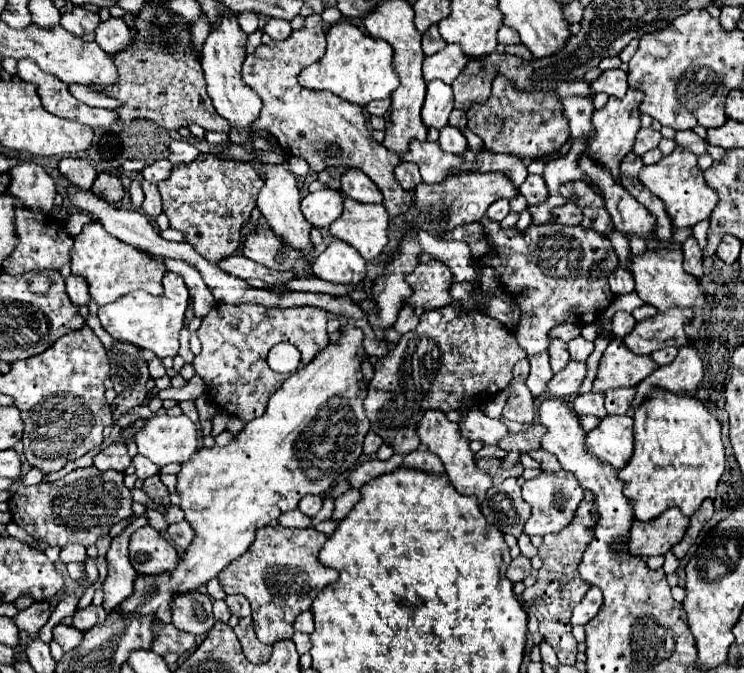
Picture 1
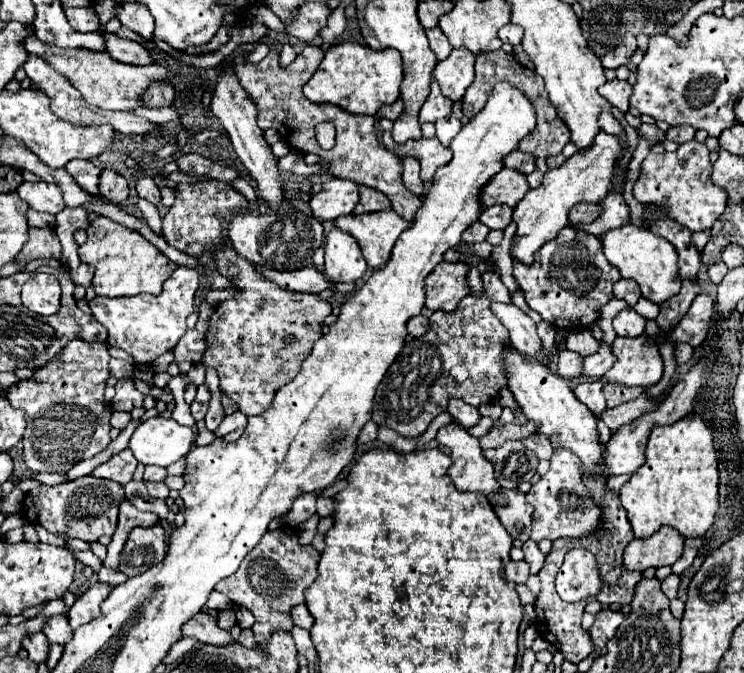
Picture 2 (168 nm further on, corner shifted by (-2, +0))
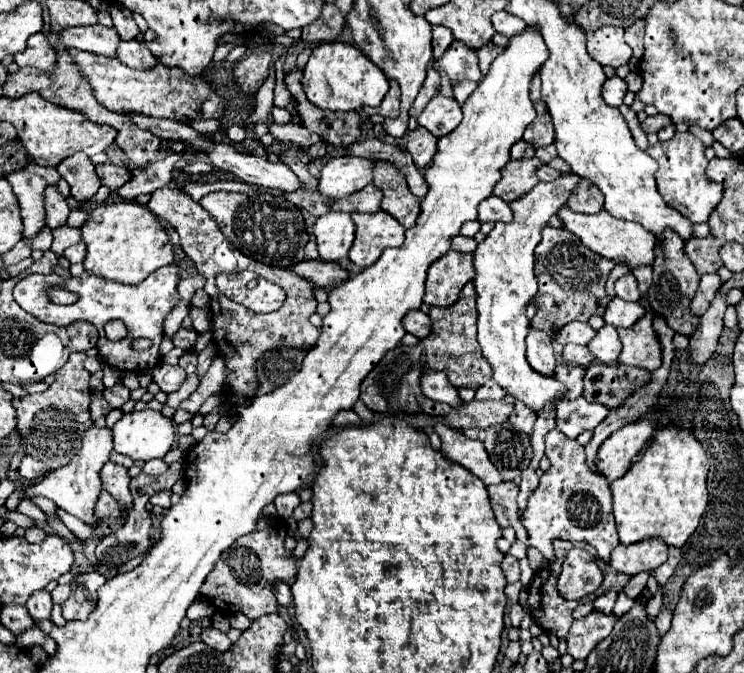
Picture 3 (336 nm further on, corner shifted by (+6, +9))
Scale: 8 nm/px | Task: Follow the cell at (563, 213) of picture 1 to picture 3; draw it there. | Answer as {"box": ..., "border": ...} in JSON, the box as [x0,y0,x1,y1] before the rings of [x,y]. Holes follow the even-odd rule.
{"box":[567,180,603,214],"border":[[[581,180],[573,188],[567,206],[581,214],[597,214],[599,210],[603,210],[603,194],[599,194],[599,188],[593,182]]]}

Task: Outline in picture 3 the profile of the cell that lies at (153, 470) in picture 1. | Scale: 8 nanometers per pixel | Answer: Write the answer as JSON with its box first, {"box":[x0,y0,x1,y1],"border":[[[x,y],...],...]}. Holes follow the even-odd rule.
{"box":[143,460,169,476],"border":[[[151,460],[151,462],[145,462],[145,466],[143,466],[143,472],[145,472],[145,474],[159,476],[159,474],[167,472],[167,468],[169,468],[169,466],[167,466],[163,460]]]}

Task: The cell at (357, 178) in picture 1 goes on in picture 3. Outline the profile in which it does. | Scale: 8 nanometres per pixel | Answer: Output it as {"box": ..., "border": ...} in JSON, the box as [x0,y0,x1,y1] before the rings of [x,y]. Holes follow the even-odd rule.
{"box":[347,184,383,214],"border":[[[373,184],[365,186],[363,190],[359,190],[359,192],[351,194],[351,196],[347,196],[349,204],[353,206],[353,212],[369,212],[369,214],[379,210],[381,198],[383,198],[381,190],[377,186],[373,186]]]}

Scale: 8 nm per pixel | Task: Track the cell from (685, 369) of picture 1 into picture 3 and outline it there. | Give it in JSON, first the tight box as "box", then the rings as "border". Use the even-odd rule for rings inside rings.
{"box":[557,398,607,440],"border":[[[585,398],[563,400],[557,404],[557,430],[567,438],[575,440],[585,430],[593,430],[597,424],[601,424],[607,414],[607,408],[595,402],[587,402]]]}

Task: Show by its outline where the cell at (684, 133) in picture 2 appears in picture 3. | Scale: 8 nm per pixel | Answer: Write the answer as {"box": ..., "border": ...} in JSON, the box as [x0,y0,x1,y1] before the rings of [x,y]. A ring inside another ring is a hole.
{"box":[641,114,671,134],"border":[[[657,114],[657,116],[647,116],[643,122],[641,122],[641,128],[645,134],[649,132],[659,132],[661,128],[665,128],[667,124],[671,124],[671,120],[663,114]]]}

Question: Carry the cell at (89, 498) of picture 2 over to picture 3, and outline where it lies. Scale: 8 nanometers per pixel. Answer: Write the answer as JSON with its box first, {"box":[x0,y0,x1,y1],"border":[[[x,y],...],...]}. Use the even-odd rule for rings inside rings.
{"box":[95,490,123,520],"border":[[[103,490],[101,496],[99,496],[99,502],[97,502],[95,516],[97,516],[99,520],[107,520],[107,518],[119,518],[121,514],[123,514],[123,510],[121,510],[119,502],[117,502],[111,494],[107,494],[107,492]]]}

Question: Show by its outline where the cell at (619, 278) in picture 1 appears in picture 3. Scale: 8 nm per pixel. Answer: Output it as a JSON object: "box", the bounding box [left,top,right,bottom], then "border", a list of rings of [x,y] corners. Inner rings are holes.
{"box":[615,274,641,302],"border":[[[627,274],[627,276],[619,278],[615,282],[615,292],[623,300],[631,300],[631,302],[639,302],[641,300],[641,292],[637,288],[637,280],[635,280],[633,274]]]}

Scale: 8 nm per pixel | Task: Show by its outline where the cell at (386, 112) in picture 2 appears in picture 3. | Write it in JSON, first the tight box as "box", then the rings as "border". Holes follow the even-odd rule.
{"box":[363,80,399,118],"border":[[[391,80],[391,88],[389,88],[387,96],[383,98],[383,102],[375,108],[364,106],[363,110],[369,116],[379,114],[383,118],[397,118],[399,116],[399,84],[395,80]]]}

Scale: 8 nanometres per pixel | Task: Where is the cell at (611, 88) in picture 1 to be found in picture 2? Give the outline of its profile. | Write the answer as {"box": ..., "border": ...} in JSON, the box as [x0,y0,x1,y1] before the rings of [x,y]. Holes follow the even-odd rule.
{"box":[599,79,631,113],"border":[[[613,79],[607,81],[605,85],[599,87],[599,93],[617,109],[621,109],[623,113],[629,109],[629,95],[631,95],[631,85],[627,81],[621,79]]]}

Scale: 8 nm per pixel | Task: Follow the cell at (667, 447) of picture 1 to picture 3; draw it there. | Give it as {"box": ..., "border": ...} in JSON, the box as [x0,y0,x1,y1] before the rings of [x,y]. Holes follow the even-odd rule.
{"box":[611,426,709,548],"border":[[[677,426],[657,428],[657,438],[631,470],[611,482],[613,514],[621,544],[629,546],[649,538],[661,538],[667,546],[681,548],[699,526],[707,508],[709,460],[691,430]]]}

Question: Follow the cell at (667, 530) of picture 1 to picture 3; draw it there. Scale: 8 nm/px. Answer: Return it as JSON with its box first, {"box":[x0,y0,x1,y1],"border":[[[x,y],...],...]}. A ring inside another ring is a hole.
{"box":[611,538,667,576],"border":[[[651,538],[647,542],[637,542],[635,546],[617,546],[611,552],[611,566],[627,576],[635,576],[639,572],[653,572],[667,560],[667,546],[659,542],[659,538]]]}

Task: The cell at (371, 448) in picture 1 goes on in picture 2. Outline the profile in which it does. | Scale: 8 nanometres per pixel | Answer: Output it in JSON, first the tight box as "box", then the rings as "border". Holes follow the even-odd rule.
{"box":[359,421,379,445],"border":[[[369,421],[363,429],[361,429],[361,435],[359,435],[359,443],[363,443],[363,445],[369,445],[369,443],[373,443],[375,439],[377,439],[377,431],[379,431],[379,427],[373,423],[373,421]]]}

